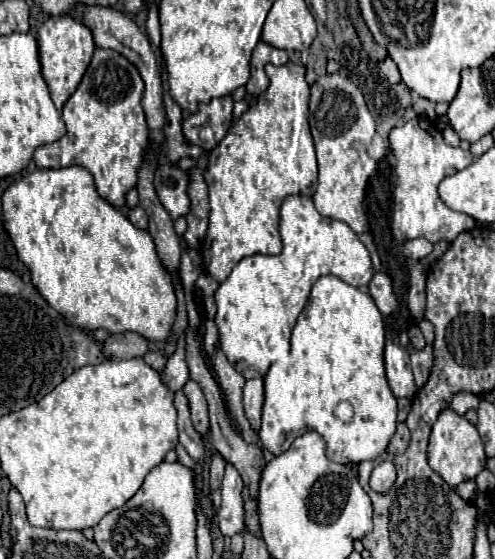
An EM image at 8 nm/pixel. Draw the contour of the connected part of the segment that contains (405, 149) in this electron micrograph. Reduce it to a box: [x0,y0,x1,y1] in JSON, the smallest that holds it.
[390,118,476,244]

